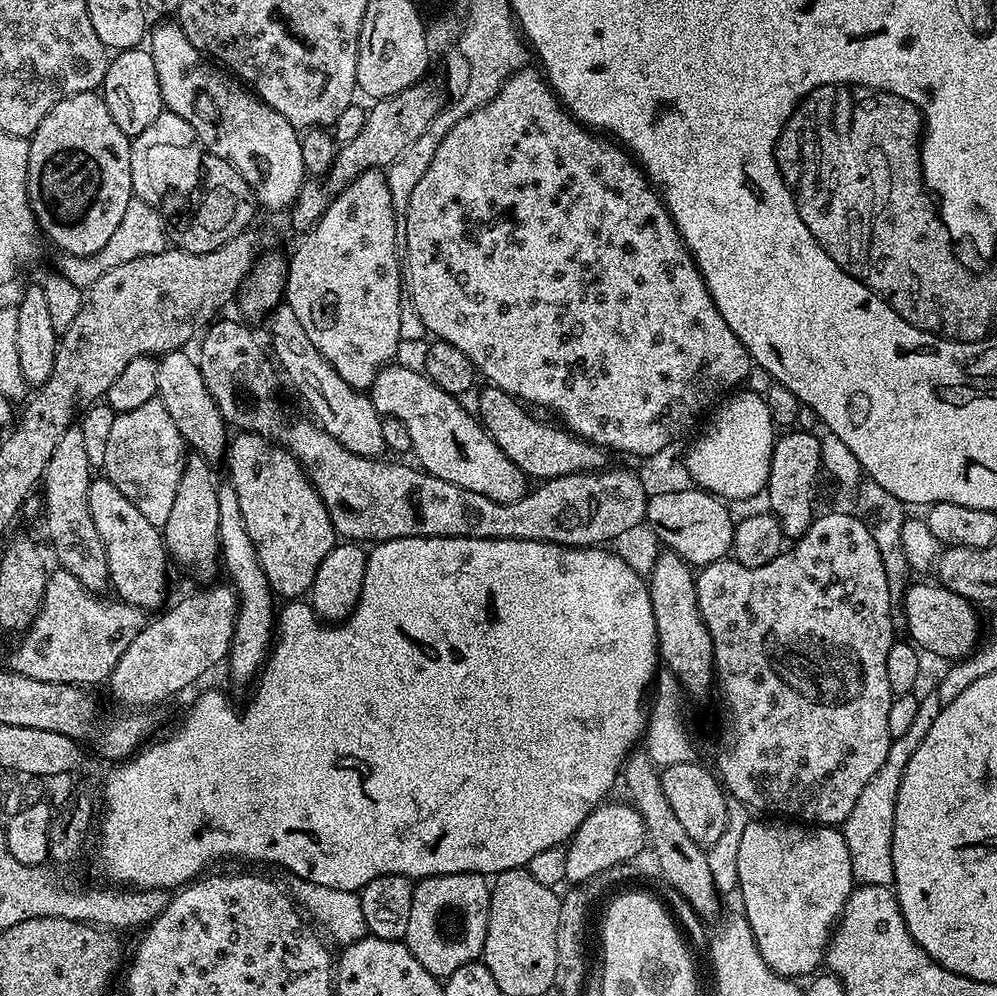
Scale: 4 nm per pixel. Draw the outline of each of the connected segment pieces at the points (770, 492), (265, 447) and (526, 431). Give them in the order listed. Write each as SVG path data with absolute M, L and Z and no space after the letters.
M788 430L777 439L772 448L772 461L766 497L771 515L780 521L780 528L789 541L795 542L806 534L812 525L814 511L812 512L812 499L816 496L816 479L822 476L820 462L819 435L812 432L796 432Z
M244 430L236 435L231 437L226 453L227 475L238 494L243 521L246 522L246 534L250 534L254 542L256 557L273 593L283 598L303 597L312 587L314 574L318 574L318 566L322 566L322 558L326 558L326 554L330 554L338 542L336 527L330 522L330 514L309 480L307 471L300 467L300 461L287 448L264 434Z
M488 386L485 389L480 396L478 419L488 432L488 437L498 445L502 454L506 454L506 458L510 458L510 462L514 462L514 466L524 471L525 477L532 479L533 476L533 481L543 482L575 472L599 472L609 463L609 453L599 444L582 440L563 427L551 428L535 420L521 401L500 388Z

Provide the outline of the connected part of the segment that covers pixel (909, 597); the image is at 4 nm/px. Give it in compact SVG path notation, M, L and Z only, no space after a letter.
M912 582L905 591L904 614L908 623L907 635L921 653L933 652L946 662L957 662L971 656L981 643L980 620L976 617L973 601L954 594L938 582Z

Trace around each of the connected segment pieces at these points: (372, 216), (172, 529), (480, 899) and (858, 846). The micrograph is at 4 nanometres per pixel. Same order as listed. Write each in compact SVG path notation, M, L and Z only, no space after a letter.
M373 170L364 172L358 178L350 181L329 199L328 209L321 214L313 227L303 233L301 240L304 241L297 246L296 253L288 260L286 303L294 310L298 322L302 322L302 330L306 330L310 342L314 342L314 346L320 351L322 358L326 358L326 362L330 362L330 366L334 366L334 370L338 370L338 374L342 374L342 378L346 378L349 386L361 390L371 389L376 375L387 364L393 363L397 359L396 351L402 348L399 334L399 316L402 305L402 299L400 299L400 292L402 296L402 252L398 247L398 213L390 198L387 175L383 171Z
M192 454L184 461L182 482L178 482L178 494L174 494L174 507L170 518L166 518L162 535L164 547L171 559L176 560L192 576L208 580L218 572L220 554L220 535L218 534L218 494L216 493L218 476L212 473L213 465L199 454Z
M463 872L462 874L446 874L445 876L426 876L423 877L414 887L414 902L410 905L410 923L406 926L406 934L403 943L408 945L410 954L414 954L414 958L418 958L418 962L422 962L422 966L428 973L437 978L446 978L450 974L454 974L454 970L458 970L458 966L466 966L473 963L483 953L484 943L486 942L486 930L488 929L488 907L490 906L490 884L485 877L474 872Z
M936 694L919 697L918 715L906 729L906 734L895 737L886 754L886 762L878 766L878 774L866 782L862 794L858 794L858 802L854 802L854 810L843 822L842 831L846 838L846 846L850 850L852 863L852 879L857 885L889 886L894 878L894 862L892 861L892 839L894 838L894 810L898 802L898 786L902 786L902 774L906 770L906 762L922 746L922 738L930 726L934 726L934 718L938 718L941 704Z

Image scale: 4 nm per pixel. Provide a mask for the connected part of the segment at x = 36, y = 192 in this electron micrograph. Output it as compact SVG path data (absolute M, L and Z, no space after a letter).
M99 91L83 92L74 94L70 98L62 98L62 102L58 102L58 106L54 106L50 110L50 114L46 114L46 118L42 118L42 122L38 122L38 130L34 130L34 134L28 140L28 201L32 203L32 212L37 218L41 233L47 239L49 236L60 247L59 251L63 255L93 256L98 254L98 250L102 250L102 246L106 246L106 242L110 242L114 229L118 227L118 222L122 222L122 218L126 214L126 206L130 206L130 202L134 199L130 182L131 145L132 141L128 135L122 130L118 130L118 122L114 122L114 118L110 118L110 110L106 110L106 102Z

